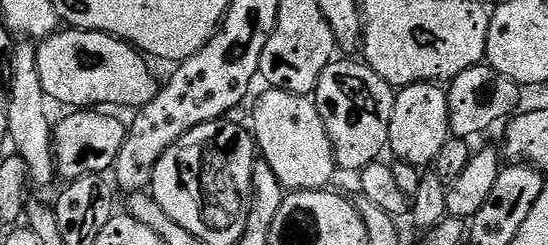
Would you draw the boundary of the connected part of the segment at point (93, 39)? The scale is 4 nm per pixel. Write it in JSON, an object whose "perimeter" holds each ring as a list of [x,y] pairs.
{"perimeter":[[[62,28],[50,37],[41,39],[37,43],[37,48],[40,84],[44,84],[44,92],[51,103],[59,102],[62,106],[70,106],[66,108],[137,108],[148,104],[148,100],[155,98],[160,89],[159,79],[154,79],[154,74],[150,71],[151,63],[129,42],[113,38],[111,34],[101,34],[95,30]]]}

